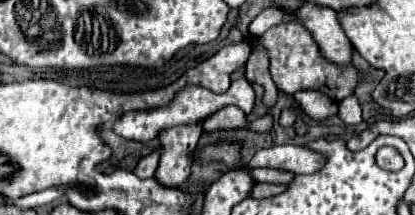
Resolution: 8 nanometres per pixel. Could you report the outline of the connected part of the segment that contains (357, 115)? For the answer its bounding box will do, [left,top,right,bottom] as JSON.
[338,95,362,125]

